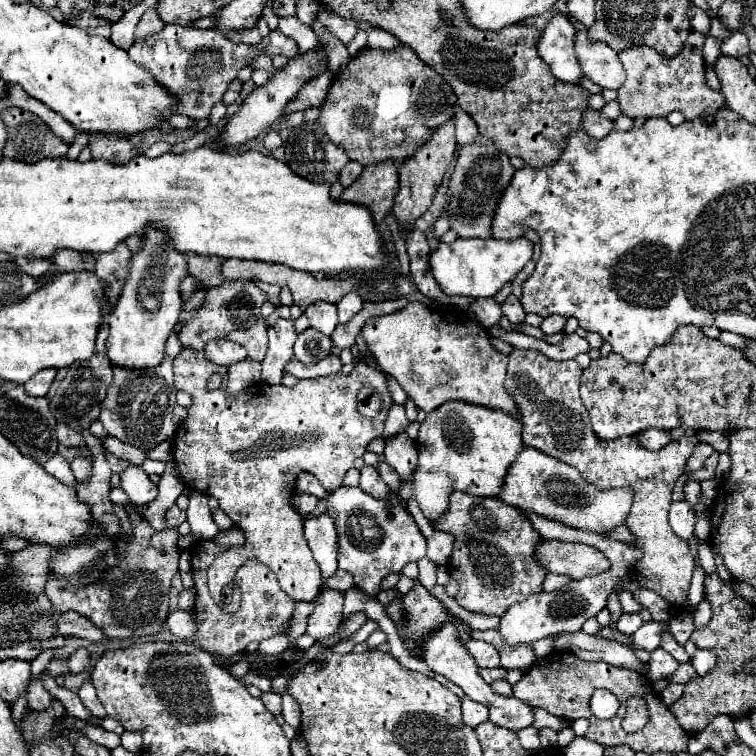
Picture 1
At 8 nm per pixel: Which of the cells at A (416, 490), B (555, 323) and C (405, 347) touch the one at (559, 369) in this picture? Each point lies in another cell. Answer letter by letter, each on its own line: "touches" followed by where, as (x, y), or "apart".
A: touches (521, 433)
B: apart
C: touches (508, 391)

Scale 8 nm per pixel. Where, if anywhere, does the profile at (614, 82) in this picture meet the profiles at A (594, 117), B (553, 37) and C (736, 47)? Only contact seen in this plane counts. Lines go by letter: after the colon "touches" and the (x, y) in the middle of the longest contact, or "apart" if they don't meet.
A: apart
B: touches (576, 57)
C: apart

